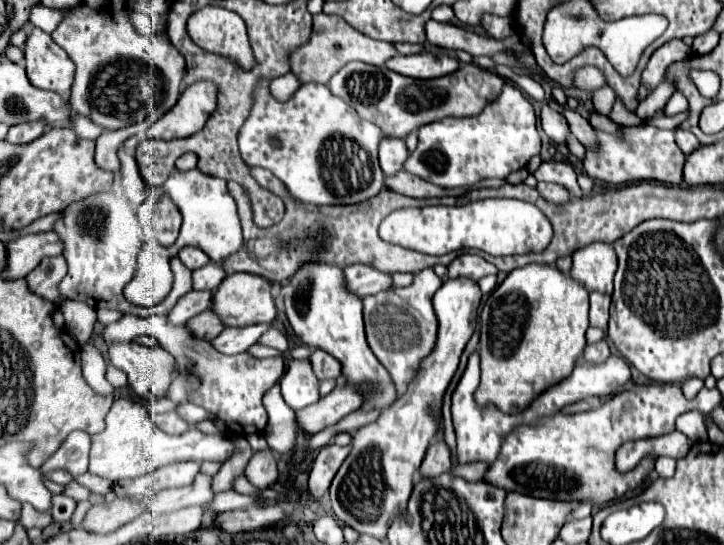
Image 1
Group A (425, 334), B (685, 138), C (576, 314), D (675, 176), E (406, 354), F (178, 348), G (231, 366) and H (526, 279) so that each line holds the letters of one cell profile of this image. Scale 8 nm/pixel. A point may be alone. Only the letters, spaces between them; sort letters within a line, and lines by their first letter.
A E
B
C H
D
F G

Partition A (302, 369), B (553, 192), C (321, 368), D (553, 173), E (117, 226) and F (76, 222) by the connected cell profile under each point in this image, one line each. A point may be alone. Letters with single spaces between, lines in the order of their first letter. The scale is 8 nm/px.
A
B
C
D
E F

